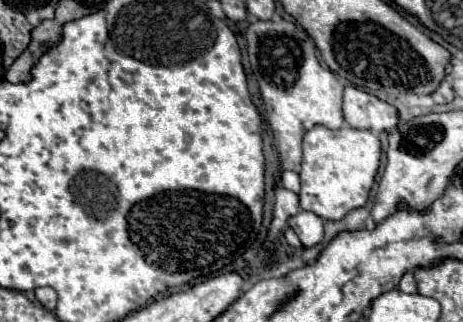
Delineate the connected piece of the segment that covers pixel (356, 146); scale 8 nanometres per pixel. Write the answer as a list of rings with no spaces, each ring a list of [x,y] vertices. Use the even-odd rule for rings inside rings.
[[[314,126],[304,136],[304,158],[300,172],[300,206],[324,220],[340,220],[350,210],[360,208],[368,202],[370,188],[374,184],[380,164],[380,140],[370,130],[340,128],[330,130]]]

